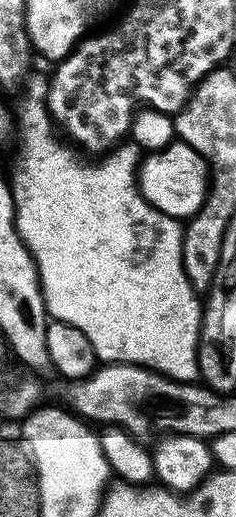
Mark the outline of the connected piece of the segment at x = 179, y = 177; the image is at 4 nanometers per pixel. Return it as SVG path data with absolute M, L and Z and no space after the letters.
M181 140L173 141L167 144L165 148L151 151L145 156L147 157L143 162L141 159L136 172L139 190L144 198L152 203L158 211L162 211L166 215L172 215L173 218L184 220L194 217L205 202L208 193L210 166L206 159L202 158L190 145Z

